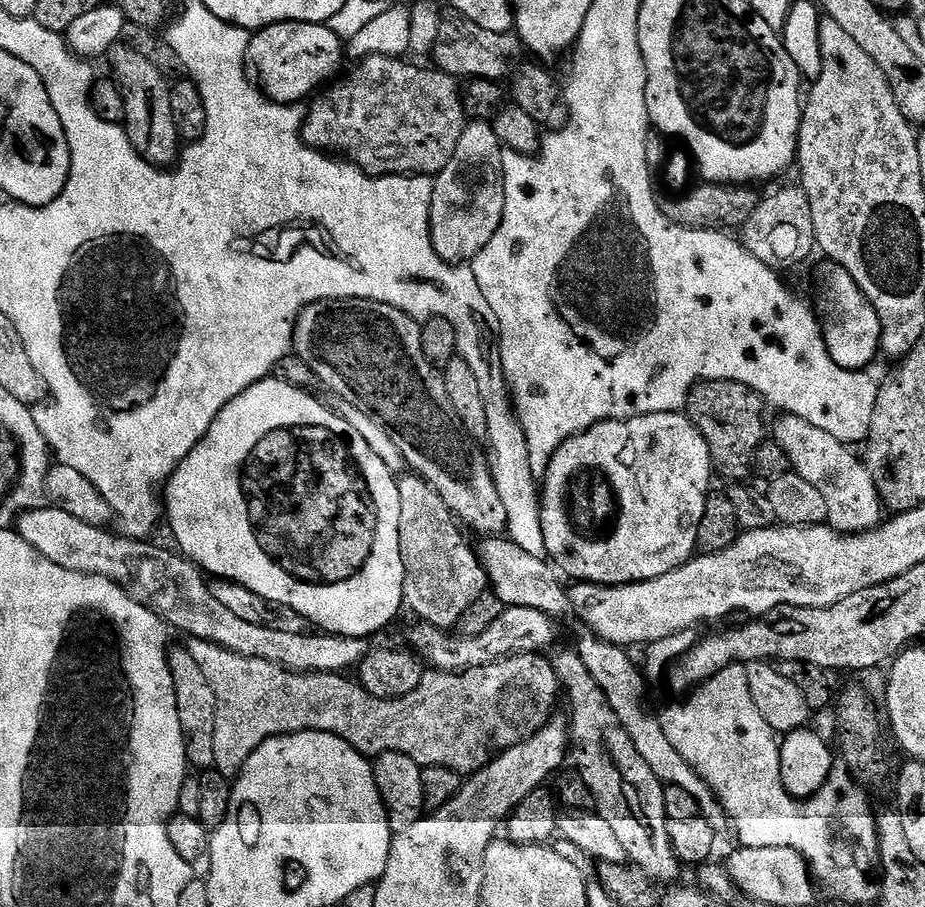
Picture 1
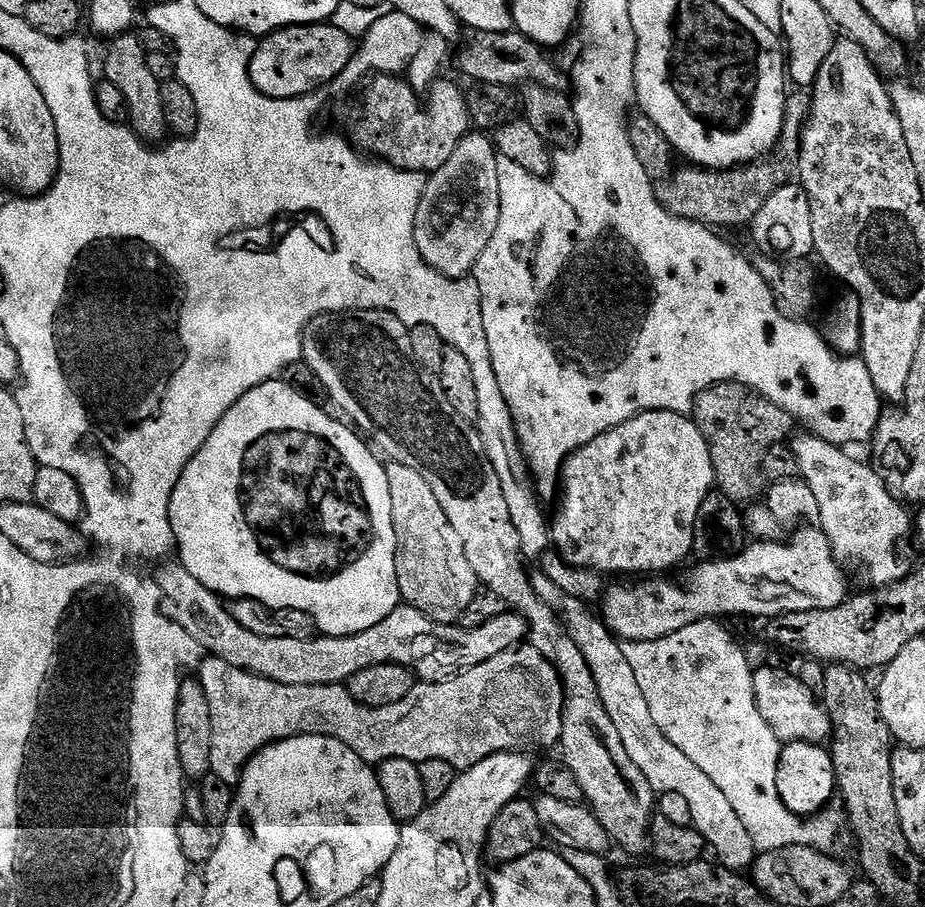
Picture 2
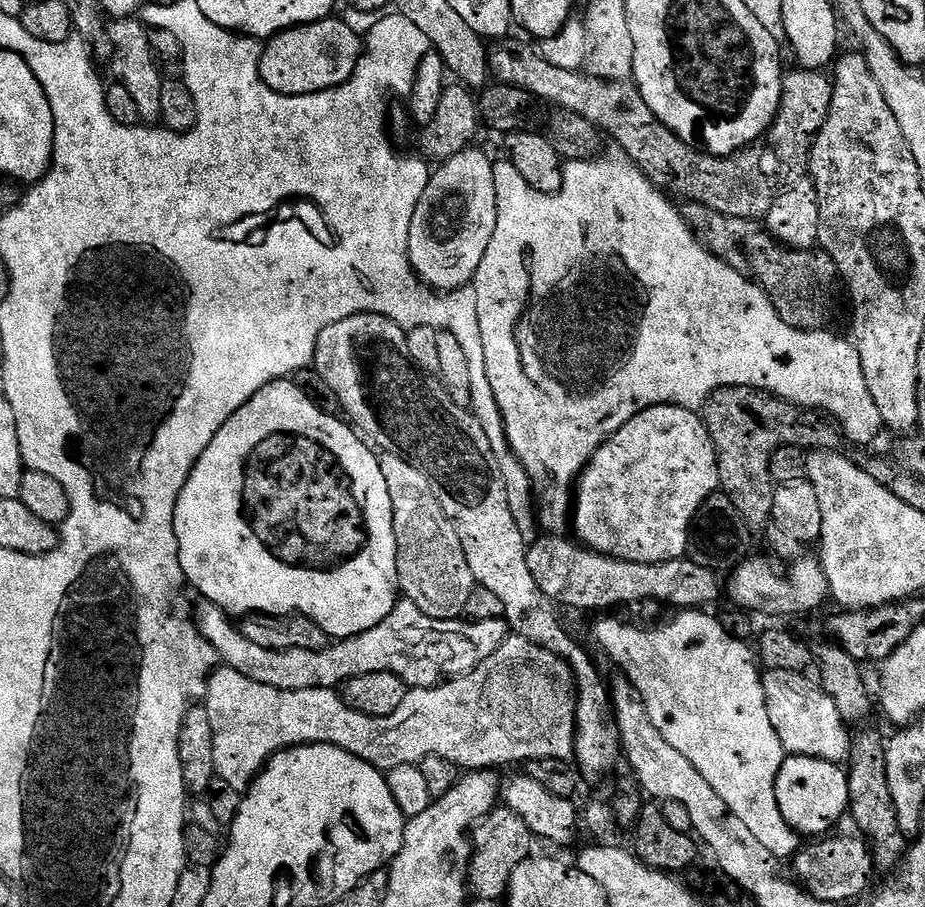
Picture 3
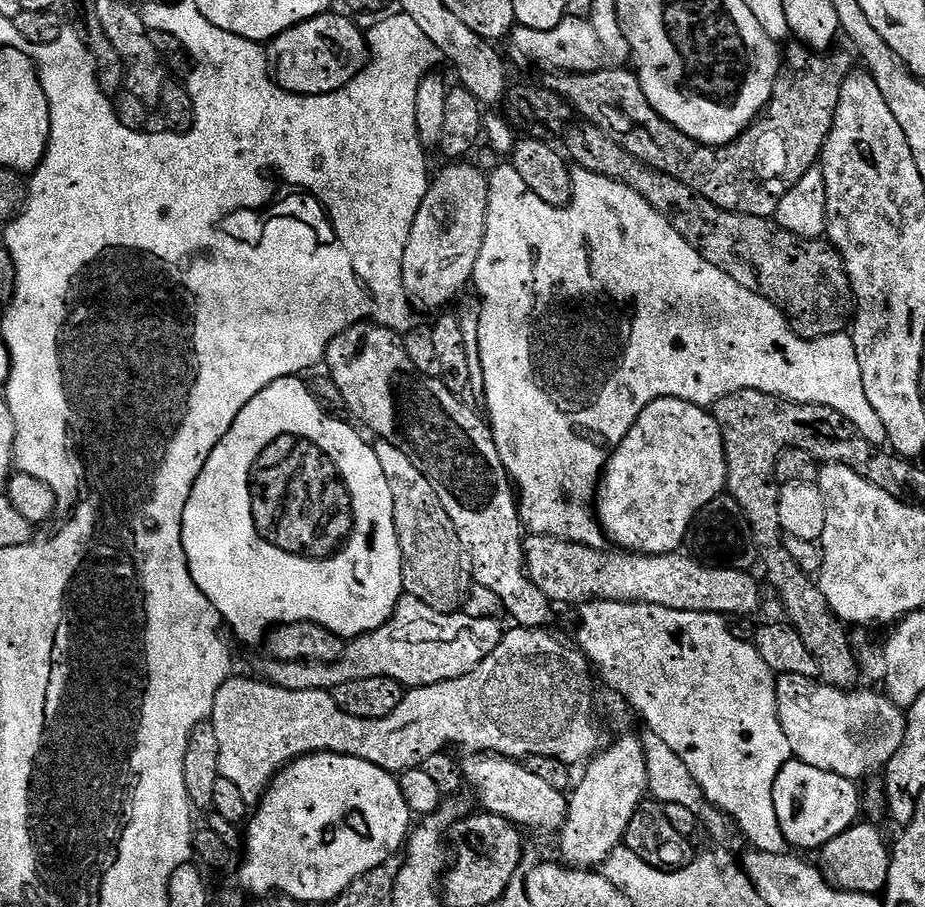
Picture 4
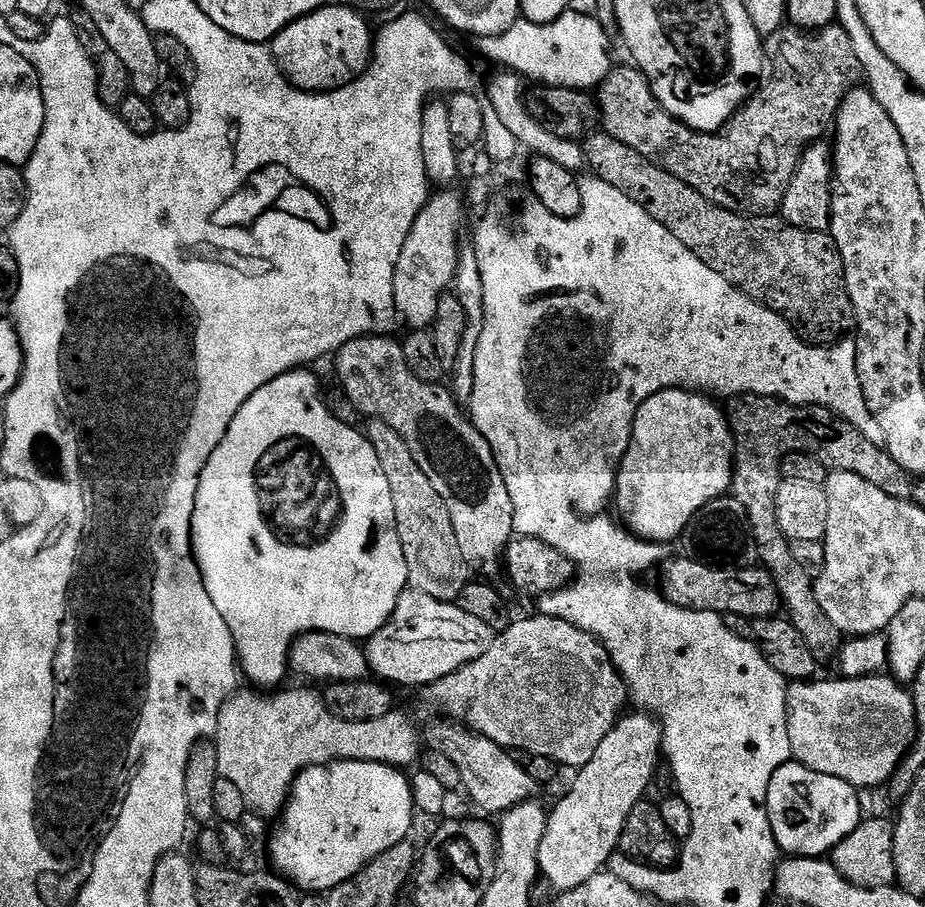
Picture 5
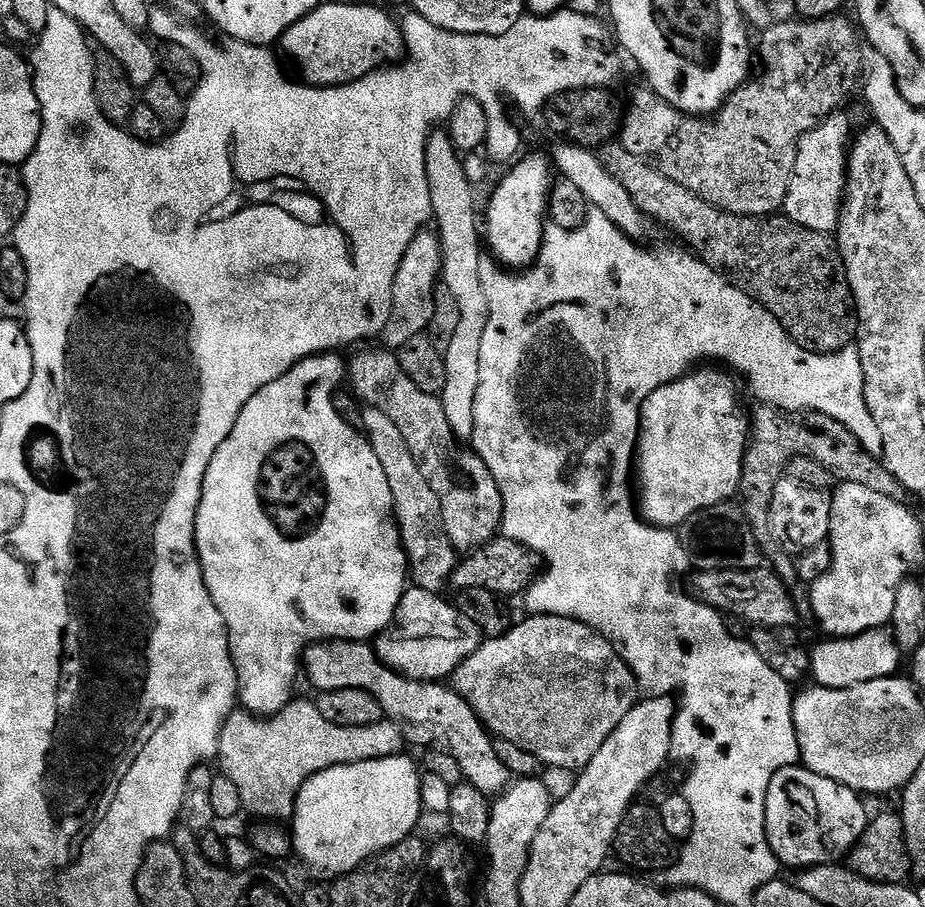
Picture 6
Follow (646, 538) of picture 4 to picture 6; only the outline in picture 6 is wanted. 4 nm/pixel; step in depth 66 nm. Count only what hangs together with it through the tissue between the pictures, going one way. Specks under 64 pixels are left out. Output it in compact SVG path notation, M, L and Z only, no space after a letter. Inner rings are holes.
M719 367L705 368L708 368L705 372L689 371L680 379L654 390L640 411L640 431L634 457L634 480L640 483L638 508L643 519L657 528L679 529L686 518L698 514L698 510L727 504L740 491L750 420L740 409L740 400L736 397L737 381Z

